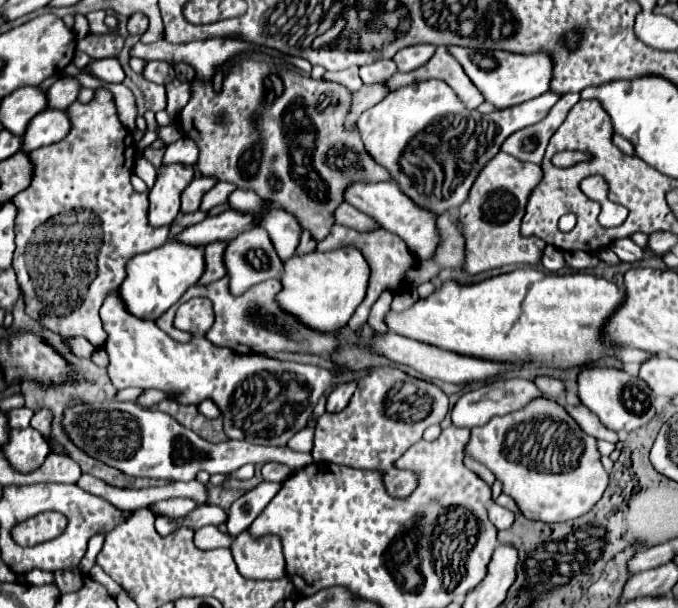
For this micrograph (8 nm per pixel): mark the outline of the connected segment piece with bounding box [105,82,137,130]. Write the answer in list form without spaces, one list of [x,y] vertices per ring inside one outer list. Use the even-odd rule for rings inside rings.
[[[107,84],[109,90],[115,94],[115,104],[117,104],[117,112],[121,122],[129,128],[135,130],[135,116],[137,116],[137,108],[135,108],[135,98],[133,94],[123,86],[123,84]]]

